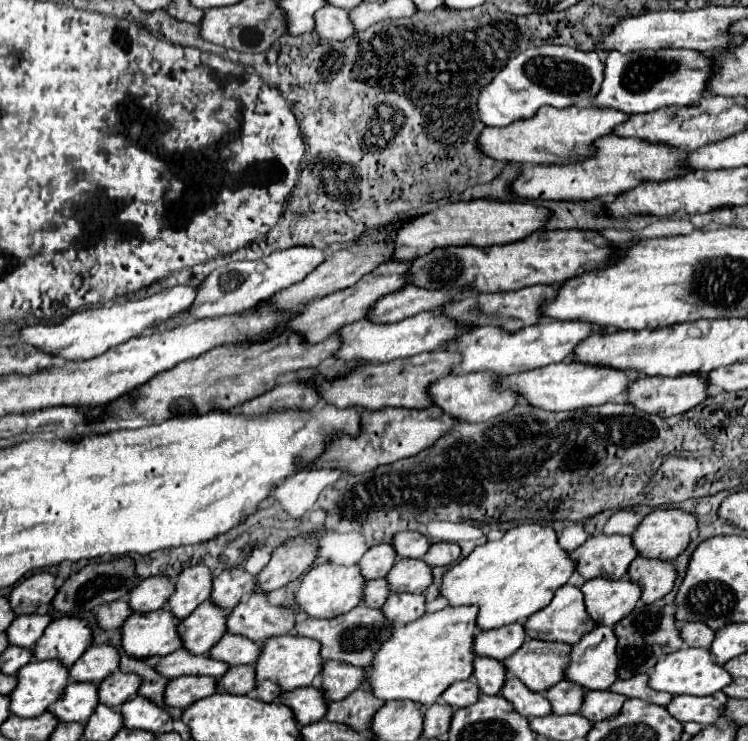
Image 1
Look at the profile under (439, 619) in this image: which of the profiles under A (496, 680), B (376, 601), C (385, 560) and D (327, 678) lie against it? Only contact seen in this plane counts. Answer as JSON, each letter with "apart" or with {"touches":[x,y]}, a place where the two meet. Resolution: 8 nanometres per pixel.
{"A":{"touches":[472,666]},"B":"apart","C":"apart","D":{"touches":[364,677]}}

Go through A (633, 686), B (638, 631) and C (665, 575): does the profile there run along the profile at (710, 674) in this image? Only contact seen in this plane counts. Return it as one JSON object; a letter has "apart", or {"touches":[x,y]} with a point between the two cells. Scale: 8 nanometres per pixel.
{"A":{"touches":[656,689]},"B":{"touches":[665,655]},"C":"apart"}

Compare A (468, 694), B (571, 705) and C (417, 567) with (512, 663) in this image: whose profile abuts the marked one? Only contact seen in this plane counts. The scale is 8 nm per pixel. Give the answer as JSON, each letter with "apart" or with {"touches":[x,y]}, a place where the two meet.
{"A":"apart","B":{"touches":[552,685]},"C":"apart"}

